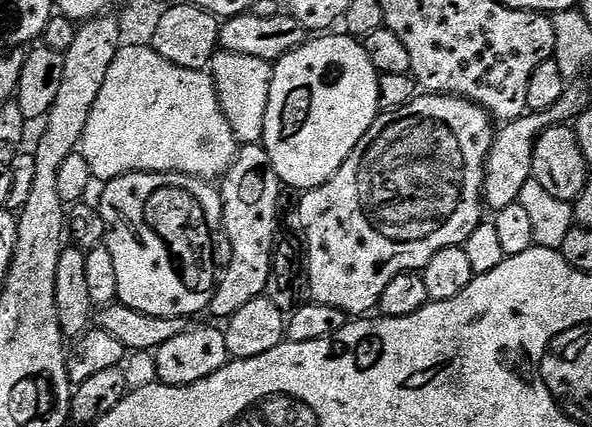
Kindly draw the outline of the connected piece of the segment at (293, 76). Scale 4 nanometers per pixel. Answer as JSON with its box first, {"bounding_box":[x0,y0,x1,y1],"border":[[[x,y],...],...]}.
{"bounding_box":[261,33,382,193],"border":[[[321,33],[316,37],[306,38],[301,46],[296,47],[291,53],[287,53],[282,59],[278,59],[273,63],[271,97],[267,105],[267,117],[263,121],[261,143],[265,148],[267,157],[271,157],[271,165],[275,169],[277,176],[281,179],[282,184],[286,188],[294,187],[297,193],[310,191],[327,181],[331,181],[331,177],[335,177],[335,173],[339,173],[343,161],[347,161],[347,157],[351,157],[355,145],[359,145],[359,141],[363,141],[363,133],[367,133],[367,129],[371,129],[371,125],[382,110],[381,98],[379,97],[379,76],[375,65],[371,65],[371,57],[367,57],[364,42],[358,41],[348,33],[340,33],[341,35],[333,34],[337,33]]]}

